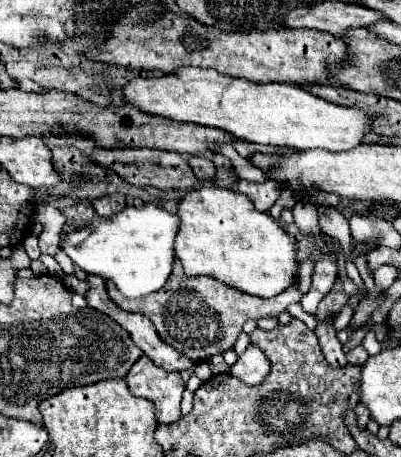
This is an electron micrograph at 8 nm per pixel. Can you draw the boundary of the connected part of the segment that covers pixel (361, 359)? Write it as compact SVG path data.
M362 345L355 347L346 353L347 362L351 365L363 365L368 359L368 353Z

